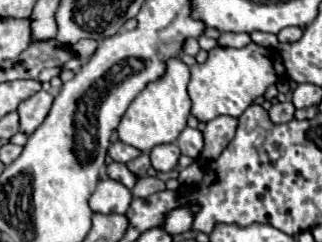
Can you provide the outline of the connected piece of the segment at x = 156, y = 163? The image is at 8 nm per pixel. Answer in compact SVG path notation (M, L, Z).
M166 143L166 145L156 145L150 151L150 161L156 171L172 171L178 165L180 149L176 143Z

